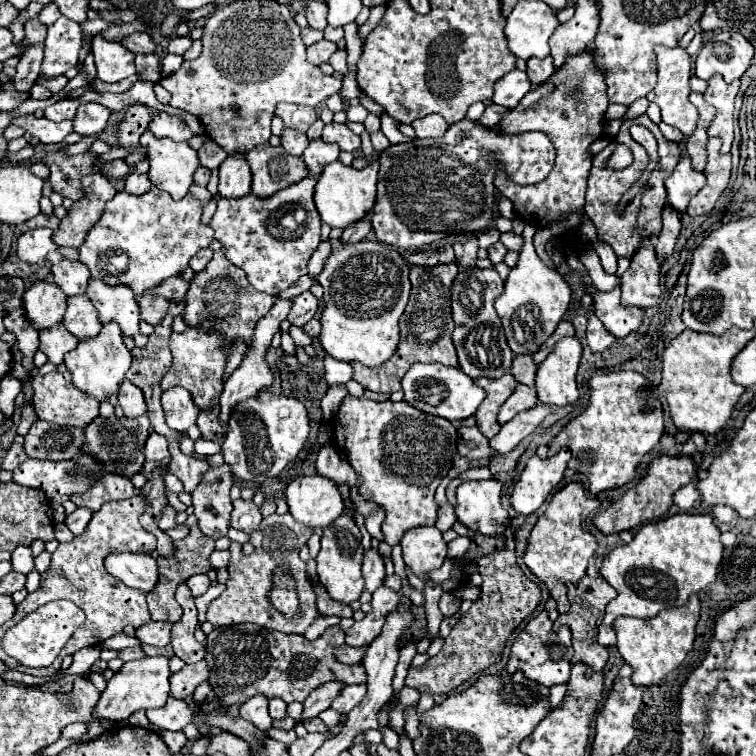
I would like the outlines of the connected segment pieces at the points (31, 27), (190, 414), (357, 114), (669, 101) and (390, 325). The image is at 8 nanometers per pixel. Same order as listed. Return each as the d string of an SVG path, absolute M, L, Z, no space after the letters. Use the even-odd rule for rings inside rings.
M28 19L28 21L24 23L24 33L26 33L26 35L24 35L22 43L24 43L26 47L44 43L44 41L46 41L46 31L48 31L48 27L46 27L44 23L40 23L38 19Z
M168 389L162 393L162 409L168 421L168 427L186 433L192 425L196 425L198 409L186 389Z
M350 106L346 111L347 120L351 122L363 123L369 112L362 106Z
M656 47L656 57L658 57L658 85L654 87L652 93L648 93L648 101L656 103L662 111L662 121L680 129L686 137L690 137L696 129L698 123L698 111L696 107L688 101L690 95L690 75L692 75L692 65L690 65L690 55L682 47Z
M336 239L330 243L332 255L326 259L324 269L318 275L326 301L326 309L320 319L320 343L324 351L338 361L380 367L396 353L400 343L398 319L410 297L410 269L396 249L380 245L378 241L364 239L342 245L340 239ZM358 307L374 307L376 311L360 311Z

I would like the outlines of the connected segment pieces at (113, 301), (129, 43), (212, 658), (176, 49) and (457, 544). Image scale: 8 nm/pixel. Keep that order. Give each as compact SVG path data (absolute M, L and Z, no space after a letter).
M90 279L86 295L98 309L102 325L116 321L122 329L122 335L126 337L134 337L140 331L140 313L132 289L128 289L126 285L108 287L98 279Z
M134 33L132 37L122 41L128 49L132 49L134 53L154 53L156 51L156 43L152 39L152 35L142 35L142 33Z
M242 623L232 627L216 627L206 637L204 661L210 669L210 687L218 699L230 707L244 703L254 695L266 695L268 699L280 697L286 703L306 701L306 697L322 683L338 679L348 685L366 683L364 665L344 665L336 661L334 647L345 643L345 633L338 627L328 627L316 641L308 641L302 635L286 635L280 631L268 631L254 623Z
M174 37L168 45L168 51L170 53L178 53L178 55L184 55L188 49L192 47L192 39L190 37Z
M456 537L452 543L448 543L447 557L450 557L450 559L464 557L468 547L470 547L470 539L468 537Z

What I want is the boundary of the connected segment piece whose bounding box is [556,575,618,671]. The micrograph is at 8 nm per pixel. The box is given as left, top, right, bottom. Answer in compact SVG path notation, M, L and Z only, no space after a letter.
M584 575L580 579L580 583L570 589L570 595L568 595L570 611L560 615L556 619L556 623L568 625L570 631L572 631L572 647L574 647L572 665L574 663L586 663L594 671L602 671L604 669L604 665L608 661L608 649L596 641L596 635L598 635L598 625L602 623L602 617L604 617L604 607L616 595L618 595L616 589L612 585L608 585L608 581L604 581L604 577L588 577L588 575Z

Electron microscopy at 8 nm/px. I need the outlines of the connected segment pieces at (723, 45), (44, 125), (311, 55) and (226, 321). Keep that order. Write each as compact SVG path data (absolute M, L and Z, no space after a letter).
M736 31L714 33L698 53L694 75L708 81L720 73L726 83L740 79L754 57L754 47Z
M26 115L26 117L18 117L16 121L12 121L14 125L22 127L24 131L28 131L30 135L38 137L40 143L44 145L58 145L64 141L66 135L70 135L72 129L72 121L62 121L62 123L54 123L48 121L46 117L34 117L34 115Z
M318 41L318 43L314 43L312 47L308 47L308 61L312 63L312 65L322 65L322 63L326 63L334 53L336 53L336 45L334 43L330 43L330 41Z
M220 249L214 253L206 269L196 273L196 277L190 281L184 319L188 325L200 325L202 329L208 331L220 331L230 341L242 337L242 341L250 347L256 323L268 313L274 301L276 299L268 297L266 293L252 289L252 285L246 279L246 273L240 271L236 265L232 265L226 253Z

